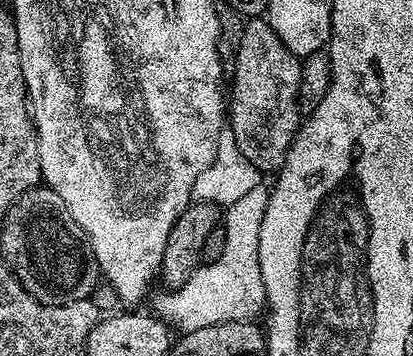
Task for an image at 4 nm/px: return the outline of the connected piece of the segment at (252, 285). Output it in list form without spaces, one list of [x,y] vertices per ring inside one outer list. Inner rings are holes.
[[[252,186],[244,191],[229,207],[226,206],[222,227],[225,230],[225,250],[219,260],[203,263],[184,282],[184,286],[173,290],[162,290],[154,300],[153,315],[166,321],[171,329],[185,334],[200,330],[204,326],[216,326],[224,322],[257,321],[266,308],[264,278],[260,278],[260,258],[257,251],[260,225],[264,210],[267,209],[269,189]],[[233,248],[246,248],[243,252],[233,252]]]

